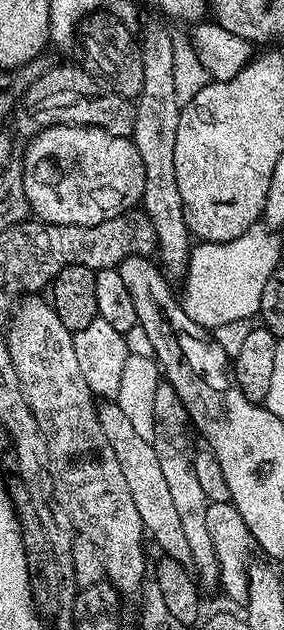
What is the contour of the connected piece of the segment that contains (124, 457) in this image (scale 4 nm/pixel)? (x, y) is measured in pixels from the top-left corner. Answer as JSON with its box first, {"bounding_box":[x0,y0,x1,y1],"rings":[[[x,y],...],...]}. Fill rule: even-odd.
{"bounding_box":[97,402,192,565],"rings":[[[116,402],[99,403],[97,409],[104,438],[108,438],[108,446],[112,446],[116,462],[120,462],[124,482],[128,482],[128,491],[132,494],[132,502],[140,513],[143,529],[148,533],[149,539],[151,536],[158,543],[163,557],[189,565],[192,561],[192,550],[188,550],[188,538],[184,535],[176,505],[172,502],[172,494],[168,491],[168,481],[164,479],[164,473],[160,470],[160,461],[156,459],[153,443],[136,434],[132,422]]]}

